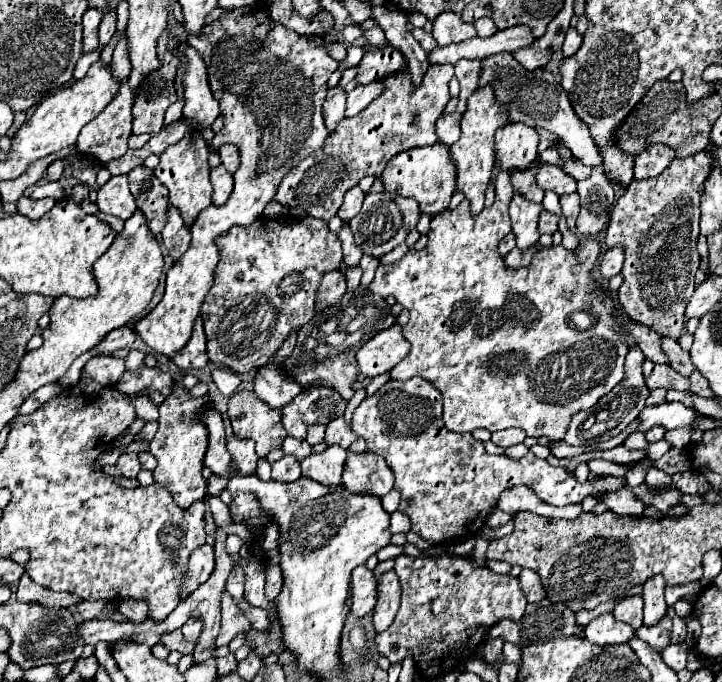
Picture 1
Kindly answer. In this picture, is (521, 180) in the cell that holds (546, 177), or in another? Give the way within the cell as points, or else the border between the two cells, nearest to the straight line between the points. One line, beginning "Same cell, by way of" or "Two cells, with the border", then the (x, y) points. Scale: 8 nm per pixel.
Two cells, with the border (537, 166), (537, 173), (535, 176), (536, 183), (540, 186), (540, 189), (542, 189), (544, 193)

